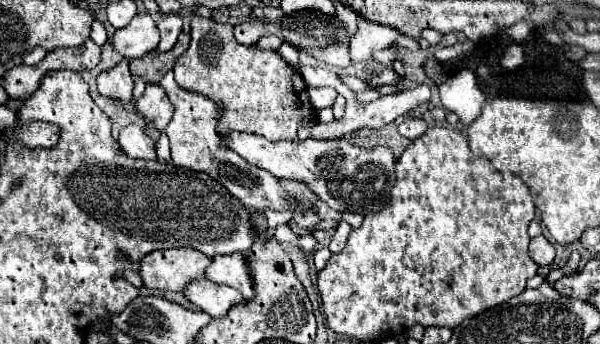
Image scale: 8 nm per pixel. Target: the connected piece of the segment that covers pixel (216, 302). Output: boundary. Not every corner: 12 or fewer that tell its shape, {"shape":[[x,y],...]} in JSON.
{"shape":[[194,281],[184,295],[212,317],[244,303],[240,291]]}

